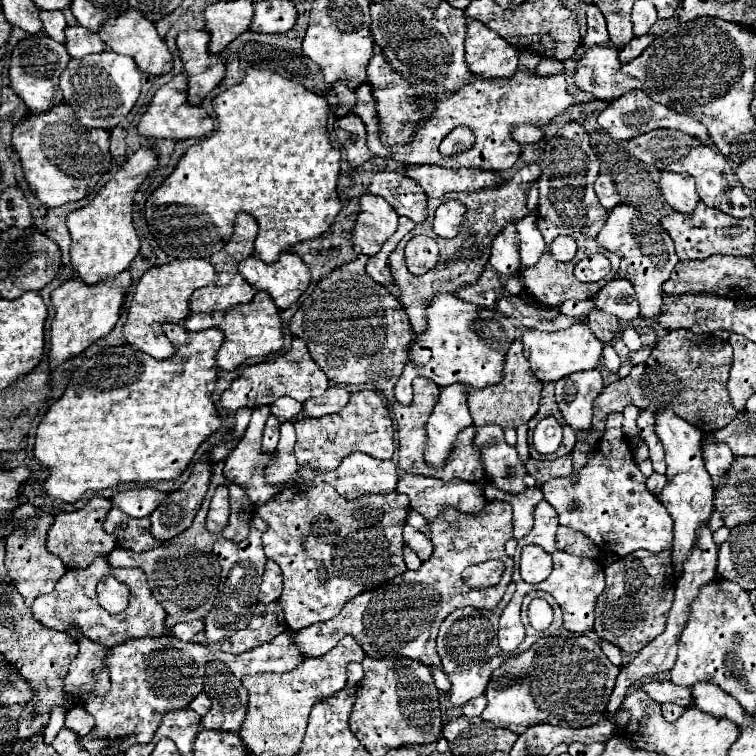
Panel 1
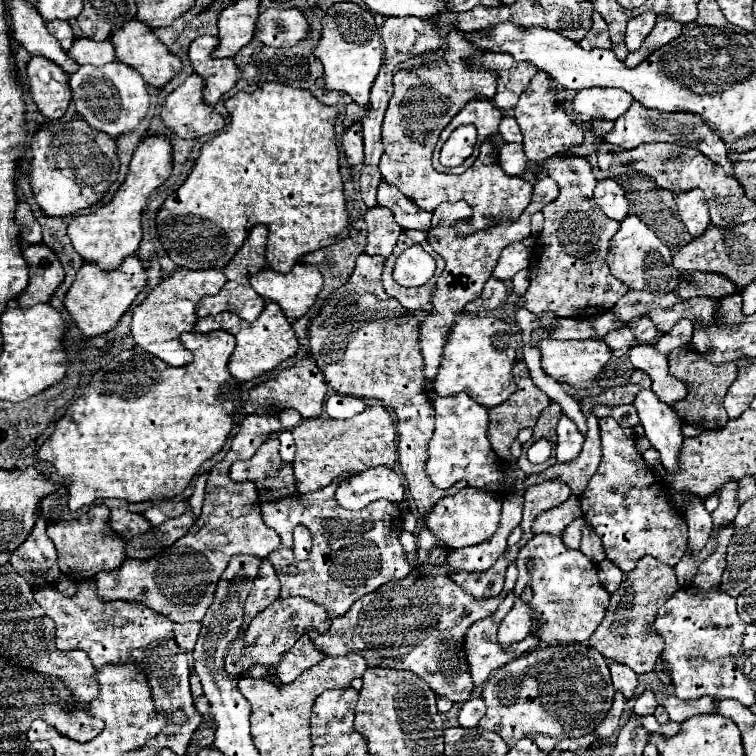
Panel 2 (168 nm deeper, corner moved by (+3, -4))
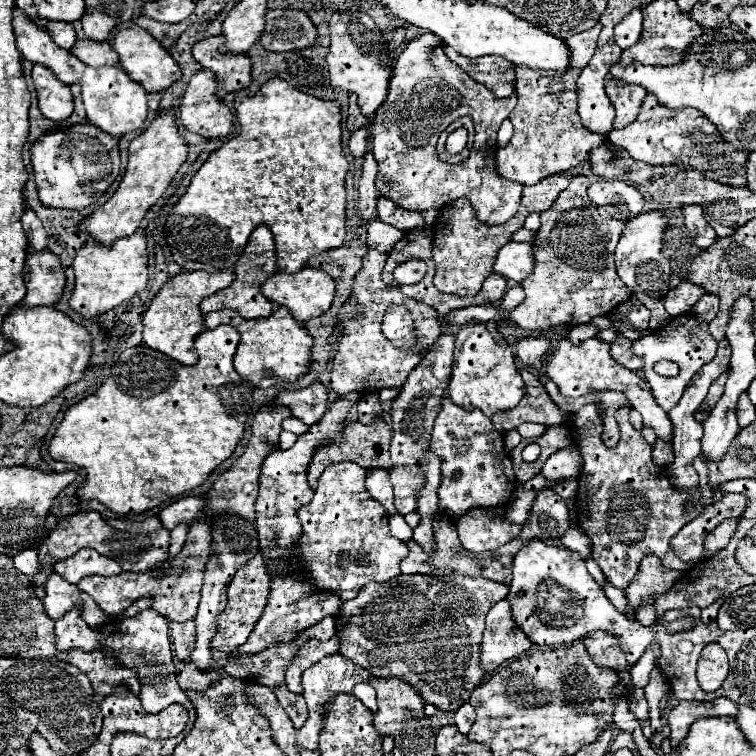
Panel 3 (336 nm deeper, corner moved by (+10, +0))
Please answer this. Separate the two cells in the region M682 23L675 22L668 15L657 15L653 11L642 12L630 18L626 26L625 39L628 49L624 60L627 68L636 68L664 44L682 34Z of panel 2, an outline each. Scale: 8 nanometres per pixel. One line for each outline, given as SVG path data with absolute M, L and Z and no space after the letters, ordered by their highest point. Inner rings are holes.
M648 11L630 18L626 26L624 39L628 52L633 52L641 47L643 40L653 30L658 16L655 12Z
M662 14L658 16L653 30L643 40L641 47L627 53L627 57L624 60L625 66L631 69L640 66L652 52L656 52L664 44L676 40L677 36L682 34L682 27L682 23L675 22L668 15Z

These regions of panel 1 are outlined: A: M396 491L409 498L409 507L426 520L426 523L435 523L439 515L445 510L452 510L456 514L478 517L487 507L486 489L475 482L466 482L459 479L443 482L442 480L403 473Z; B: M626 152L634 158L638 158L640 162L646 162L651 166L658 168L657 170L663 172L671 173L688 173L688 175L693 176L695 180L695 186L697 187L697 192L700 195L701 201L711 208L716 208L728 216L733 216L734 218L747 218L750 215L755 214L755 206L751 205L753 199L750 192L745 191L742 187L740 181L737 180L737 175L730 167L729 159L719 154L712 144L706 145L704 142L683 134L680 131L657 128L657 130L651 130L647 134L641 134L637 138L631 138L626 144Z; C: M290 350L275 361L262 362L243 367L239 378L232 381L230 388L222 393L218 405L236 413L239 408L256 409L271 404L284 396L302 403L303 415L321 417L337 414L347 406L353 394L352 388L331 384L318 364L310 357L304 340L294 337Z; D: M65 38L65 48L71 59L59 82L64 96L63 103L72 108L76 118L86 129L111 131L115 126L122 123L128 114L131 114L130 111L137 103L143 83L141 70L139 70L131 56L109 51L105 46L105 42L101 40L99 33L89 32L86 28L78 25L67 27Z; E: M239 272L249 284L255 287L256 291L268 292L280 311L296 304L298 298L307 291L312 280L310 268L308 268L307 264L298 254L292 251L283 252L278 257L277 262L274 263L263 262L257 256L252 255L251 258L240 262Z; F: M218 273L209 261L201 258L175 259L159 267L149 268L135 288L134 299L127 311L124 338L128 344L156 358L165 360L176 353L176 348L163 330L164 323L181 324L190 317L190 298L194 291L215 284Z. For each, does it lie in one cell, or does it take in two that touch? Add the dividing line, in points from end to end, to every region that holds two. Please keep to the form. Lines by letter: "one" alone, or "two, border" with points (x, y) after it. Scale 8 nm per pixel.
A: one
B: one
C: two, border (332, 384), (319, 396), (310, 398), (302, 403)
D: two, border (107, 50), (89, 54), (71, 58)
E: one
F: one

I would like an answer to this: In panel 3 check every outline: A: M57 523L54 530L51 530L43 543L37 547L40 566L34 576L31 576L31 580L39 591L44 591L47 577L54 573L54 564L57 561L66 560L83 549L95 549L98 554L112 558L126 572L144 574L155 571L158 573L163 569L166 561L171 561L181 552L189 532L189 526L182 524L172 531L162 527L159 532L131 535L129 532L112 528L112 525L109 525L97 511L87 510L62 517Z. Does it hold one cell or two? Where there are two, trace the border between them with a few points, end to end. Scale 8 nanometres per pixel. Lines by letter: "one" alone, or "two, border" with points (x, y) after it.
A: two, border (170, 531), (167, 548), (167, 558), (169, 560)

